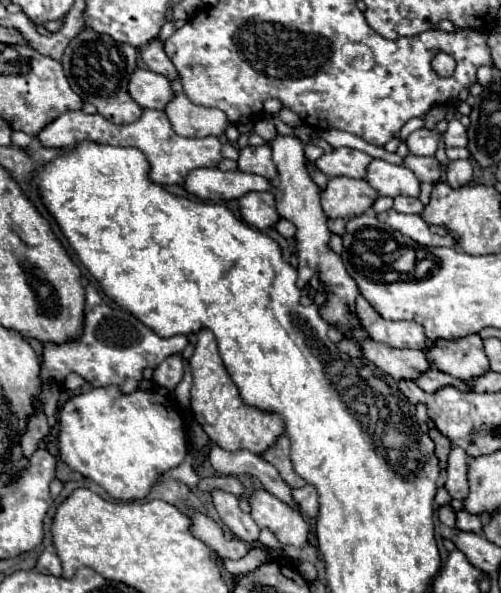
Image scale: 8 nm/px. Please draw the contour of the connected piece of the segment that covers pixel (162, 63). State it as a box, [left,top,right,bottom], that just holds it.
[140,40,180,82]

